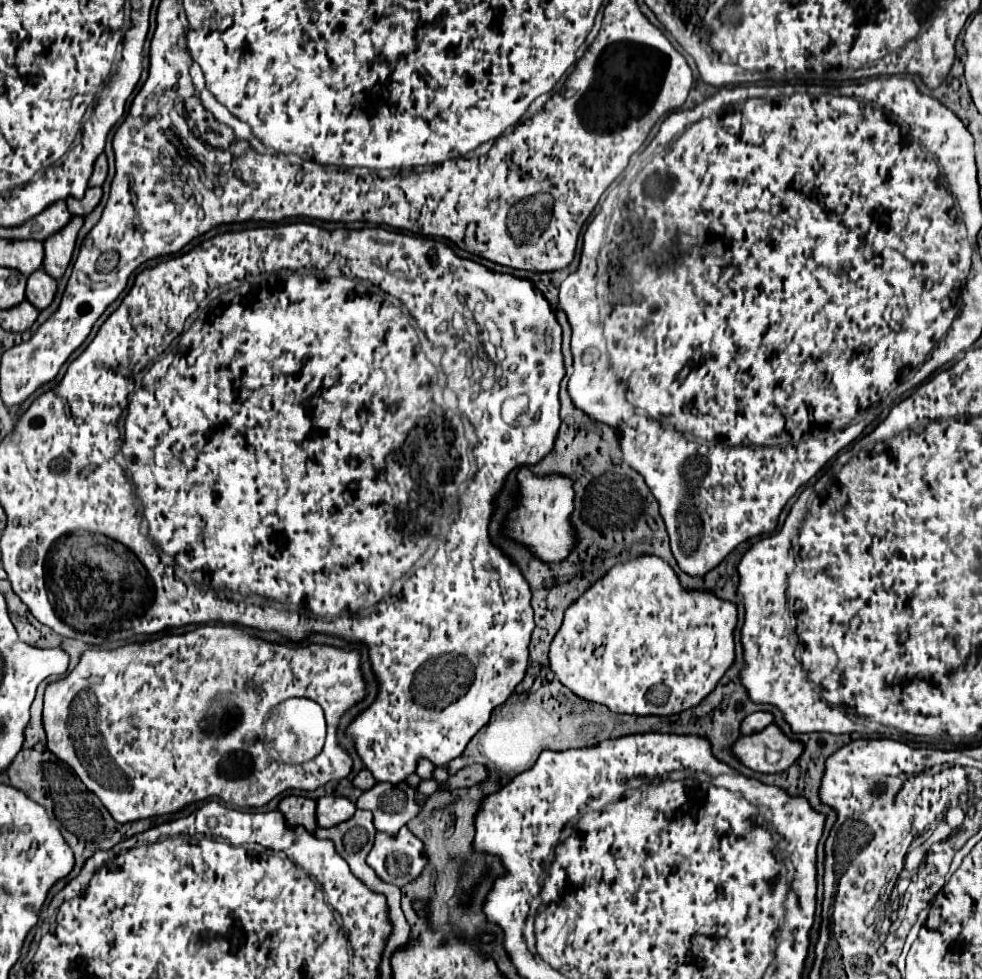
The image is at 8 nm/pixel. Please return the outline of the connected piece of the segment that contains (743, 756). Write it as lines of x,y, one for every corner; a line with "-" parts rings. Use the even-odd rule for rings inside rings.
771,723
767,725
767,729
747,735
747,737
739,737
733,747
731,753
749,769
759,771
759,773
779,773
785,771
789,765
793,765
799,755
803,753
803,745
797,741
791,741
783,735
783,731
-
767,751
775,751
781,755
781,759
777,763
769,763
767,761

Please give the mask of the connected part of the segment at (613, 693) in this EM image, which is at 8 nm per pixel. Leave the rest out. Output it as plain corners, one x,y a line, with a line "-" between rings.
639,557
613,567
567,609
565,621
551,643
549,661
559,681
587,701
607,705
615,713
667,717
701,703
733,665
735,623
737,609
733,603
721,601
709,591
685,591
663,559

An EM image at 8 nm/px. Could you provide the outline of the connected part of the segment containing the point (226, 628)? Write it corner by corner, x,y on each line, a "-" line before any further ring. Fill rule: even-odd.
201,625
201,627
181,633
181,635
163,635
159,639
151,639
145,643
129,643
129,645
123,645
117,649
83,651
77,667
71,673
67,673
63,679
47,685
45,705
43,705
43,729
47,733
47,749
79,775
79,779
85,783
85,787
101,799
105,809
119,823
177,813
177,811
185,809
187,805
199,803
205,799
219,799
229,807
263,807
273,797
277,797
279,793
283,793
287,789
315,791
317,787
321,787
333,779
345,779
351,773
353,759
337,741
337,723
339,723
339,717
345,715
345,711
349,711
353,705
357,705
359,701
365,699
365,695
367,695
365,689
367,689
367,685
365,685
365,677
361,673
361,653
357,649
349,651
349,649
339,649
339,647
331,647
331,645
291,647
291,645
253,637
247,633
247,629
233,627
233,625
-
289,697
305,697
305,699
319,703
325,711
325,717
331,717
329,723
335,723
333,729
327,729
327,739
325,739
323,751
315,759
311,759
307,763
299,763
299,765
289,765
289,763
275,759
267,751
265,735
263,735
263,721
265,721
267,713
-
271,773
273,773
273,781
263,781

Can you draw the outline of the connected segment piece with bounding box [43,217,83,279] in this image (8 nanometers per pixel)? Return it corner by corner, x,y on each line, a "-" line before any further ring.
73,217
71,223
67,223
67,227
63,227
63,231
59,231
59,235
51,235
51,239
47,239
47,243
43,243
45,245
43,269
53,279
61,279
67,265
71,263
77,233
81,227
83,227
83,219

